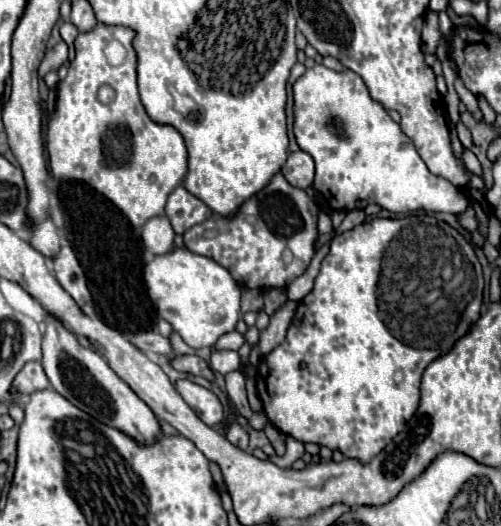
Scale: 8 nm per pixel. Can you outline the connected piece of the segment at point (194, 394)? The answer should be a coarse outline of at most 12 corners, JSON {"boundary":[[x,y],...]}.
{"boundary":[[192,380],[176,382],[184,402],[208,426],[224,420],[212,390]]}

